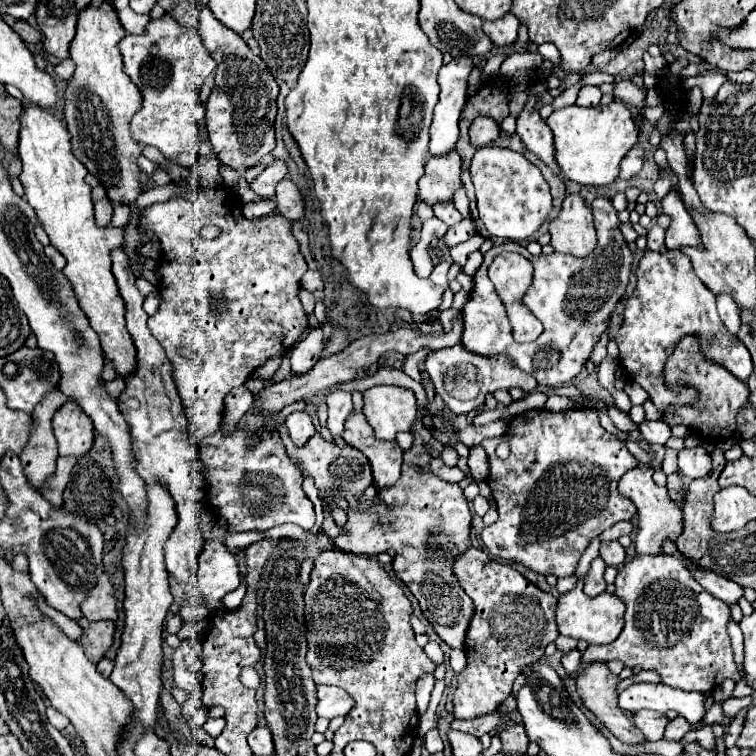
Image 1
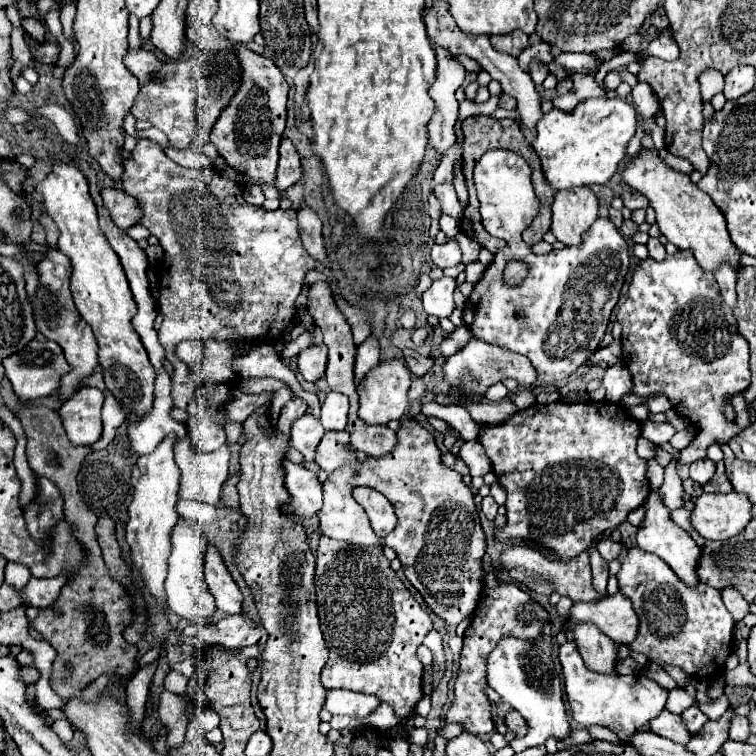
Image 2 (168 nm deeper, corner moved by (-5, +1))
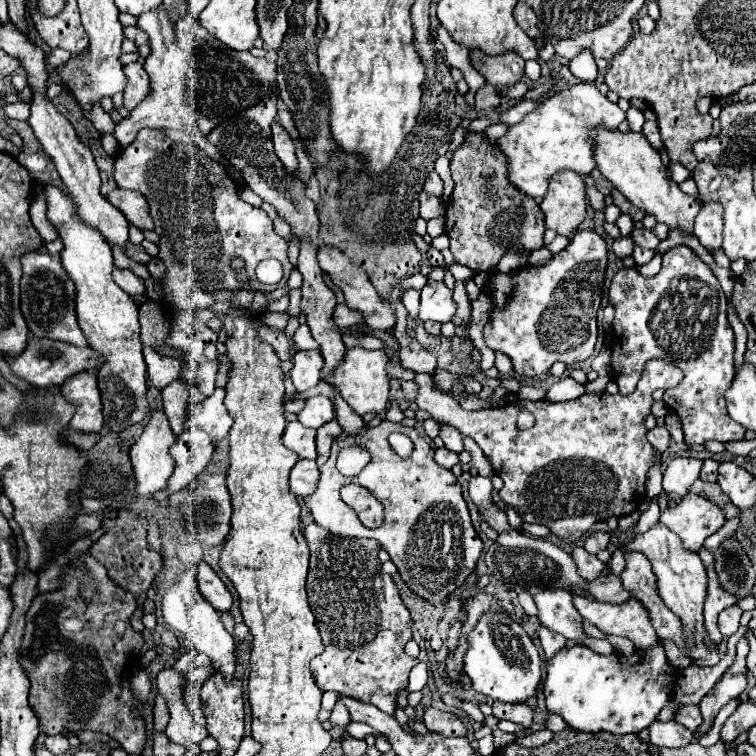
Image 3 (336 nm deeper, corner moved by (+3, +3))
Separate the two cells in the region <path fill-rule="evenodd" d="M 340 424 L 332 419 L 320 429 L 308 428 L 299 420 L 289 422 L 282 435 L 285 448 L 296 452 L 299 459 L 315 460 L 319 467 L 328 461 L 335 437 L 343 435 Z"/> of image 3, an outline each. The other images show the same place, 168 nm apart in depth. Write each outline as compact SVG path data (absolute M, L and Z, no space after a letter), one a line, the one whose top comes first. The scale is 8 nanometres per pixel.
M332 419L331 422L328 422L328 424L324 424L320 429L317 429L315 439L317 457L315 458L315 462L319 467L322 467L324 463L328 461L335 437L343 434L342 428L340 427L340 424L337 424L336 419Z
M299 420L289 422L282 435L285 448L296 452L299 459L315 460L317 449L315 439L317 429L304 426Z

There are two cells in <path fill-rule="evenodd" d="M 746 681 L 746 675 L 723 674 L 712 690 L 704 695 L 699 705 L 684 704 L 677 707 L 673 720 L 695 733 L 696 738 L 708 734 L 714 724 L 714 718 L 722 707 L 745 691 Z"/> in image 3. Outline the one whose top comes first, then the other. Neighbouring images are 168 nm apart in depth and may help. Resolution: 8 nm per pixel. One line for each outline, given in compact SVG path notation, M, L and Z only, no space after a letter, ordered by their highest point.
M725 673L716 682L716 685L704 695L702 701L699 702L699 708L703 721L695 732L695 737L700 738L708 734L710 728L714 724L714 718L720 712L723 706L726 706L730 700L738 698L747 688L746 675L732 675Z
M688 704L677 707L677 712L673 720L691 730L692 733L697 732L698 726L703 721L699 705Z

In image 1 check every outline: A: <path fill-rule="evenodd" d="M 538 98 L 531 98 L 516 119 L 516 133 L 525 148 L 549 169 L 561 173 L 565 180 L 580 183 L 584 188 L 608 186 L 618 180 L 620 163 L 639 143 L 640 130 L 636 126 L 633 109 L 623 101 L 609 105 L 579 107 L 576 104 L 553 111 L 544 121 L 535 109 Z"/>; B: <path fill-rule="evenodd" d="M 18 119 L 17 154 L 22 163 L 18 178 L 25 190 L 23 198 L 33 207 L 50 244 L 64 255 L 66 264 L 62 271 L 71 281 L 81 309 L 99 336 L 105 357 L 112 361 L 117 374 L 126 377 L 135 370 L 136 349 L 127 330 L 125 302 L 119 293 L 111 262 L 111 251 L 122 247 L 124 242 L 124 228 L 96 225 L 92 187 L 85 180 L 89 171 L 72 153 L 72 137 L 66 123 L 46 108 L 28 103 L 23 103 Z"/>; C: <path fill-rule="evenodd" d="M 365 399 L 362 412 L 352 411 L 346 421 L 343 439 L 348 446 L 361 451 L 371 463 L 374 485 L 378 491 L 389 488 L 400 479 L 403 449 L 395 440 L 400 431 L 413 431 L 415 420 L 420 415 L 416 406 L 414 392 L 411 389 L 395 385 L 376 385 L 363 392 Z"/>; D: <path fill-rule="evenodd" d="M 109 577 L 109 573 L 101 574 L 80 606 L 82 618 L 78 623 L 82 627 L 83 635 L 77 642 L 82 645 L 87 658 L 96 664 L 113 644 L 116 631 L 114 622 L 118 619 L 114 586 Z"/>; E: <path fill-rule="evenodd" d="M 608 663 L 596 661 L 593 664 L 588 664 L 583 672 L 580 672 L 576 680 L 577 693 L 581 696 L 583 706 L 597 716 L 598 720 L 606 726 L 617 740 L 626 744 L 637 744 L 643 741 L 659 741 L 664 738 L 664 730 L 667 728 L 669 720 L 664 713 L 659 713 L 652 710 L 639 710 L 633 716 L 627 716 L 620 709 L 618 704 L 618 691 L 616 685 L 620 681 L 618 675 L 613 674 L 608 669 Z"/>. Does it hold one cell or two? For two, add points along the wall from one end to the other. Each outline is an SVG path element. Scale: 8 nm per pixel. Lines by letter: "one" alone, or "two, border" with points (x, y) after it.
A: two, border (546, 121), (554, 140), (555, 162), (559, 166), (560, 171)
B: one
C: two, border (361, 412), (364, 414), (366, 422), (376, 438), (387, 441), (395, 440)
D: two, border (82, 616), (90, 620), (109, 619), (113, 622)
E: two, border (630, 716), (629, 719), (646, 740)

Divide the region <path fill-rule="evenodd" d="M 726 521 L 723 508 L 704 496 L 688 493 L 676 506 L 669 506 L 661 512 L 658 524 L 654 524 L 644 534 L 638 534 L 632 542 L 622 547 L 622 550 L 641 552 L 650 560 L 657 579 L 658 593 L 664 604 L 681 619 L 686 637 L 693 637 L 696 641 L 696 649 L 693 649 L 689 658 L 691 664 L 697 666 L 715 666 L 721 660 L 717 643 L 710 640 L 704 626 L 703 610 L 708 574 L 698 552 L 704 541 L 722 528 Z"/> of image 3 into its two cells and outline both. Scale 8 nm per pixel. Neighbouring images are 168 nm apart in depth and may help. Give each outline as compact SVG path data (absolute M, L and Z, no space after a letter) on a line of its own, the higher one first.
M690 493L659 516L659 522L682 539L684 548L696 553L703 547L704 541L722 528L726 521L723 508L704 496Z
M659 521L644 534L638 534L632 542L622 547L622 550L641 552L650 560L657 579L658 593L664 600L664 604L681 619L686 637L693 637L696 641L696 649L693 649L689 657L691 664L697 666L718 664L721 659L717 652L717 643L710 640L704 626L703 610L707 595L708 574L698 553L684 548L682 539Z

